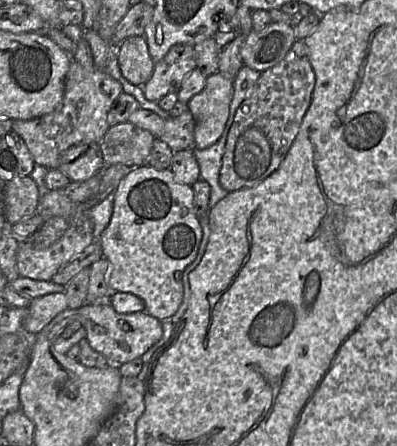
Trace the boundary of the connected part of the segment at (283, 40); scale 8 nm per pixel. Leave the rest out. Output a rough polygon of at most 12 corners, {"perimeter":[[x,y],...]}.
{"perimeter":[[272,21],[249,33],[242,62],[263,72],[296,40],[292,24]]}

